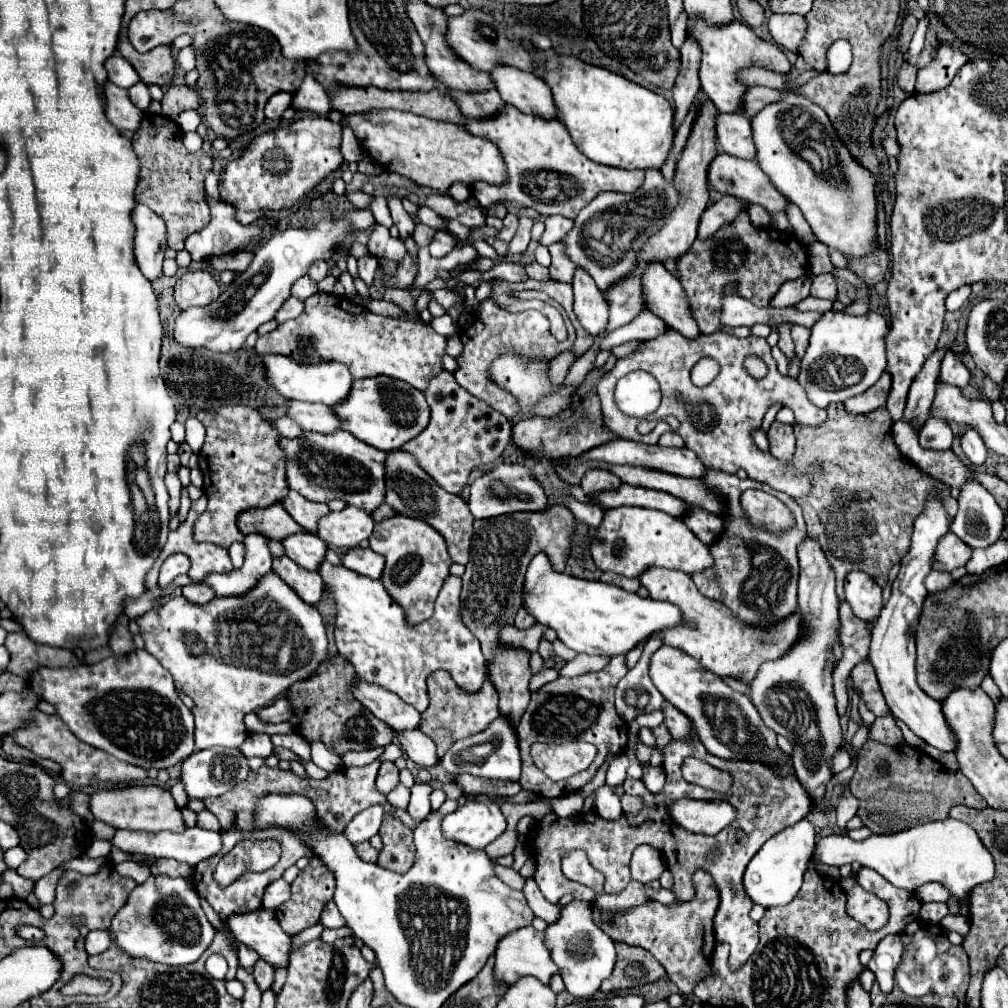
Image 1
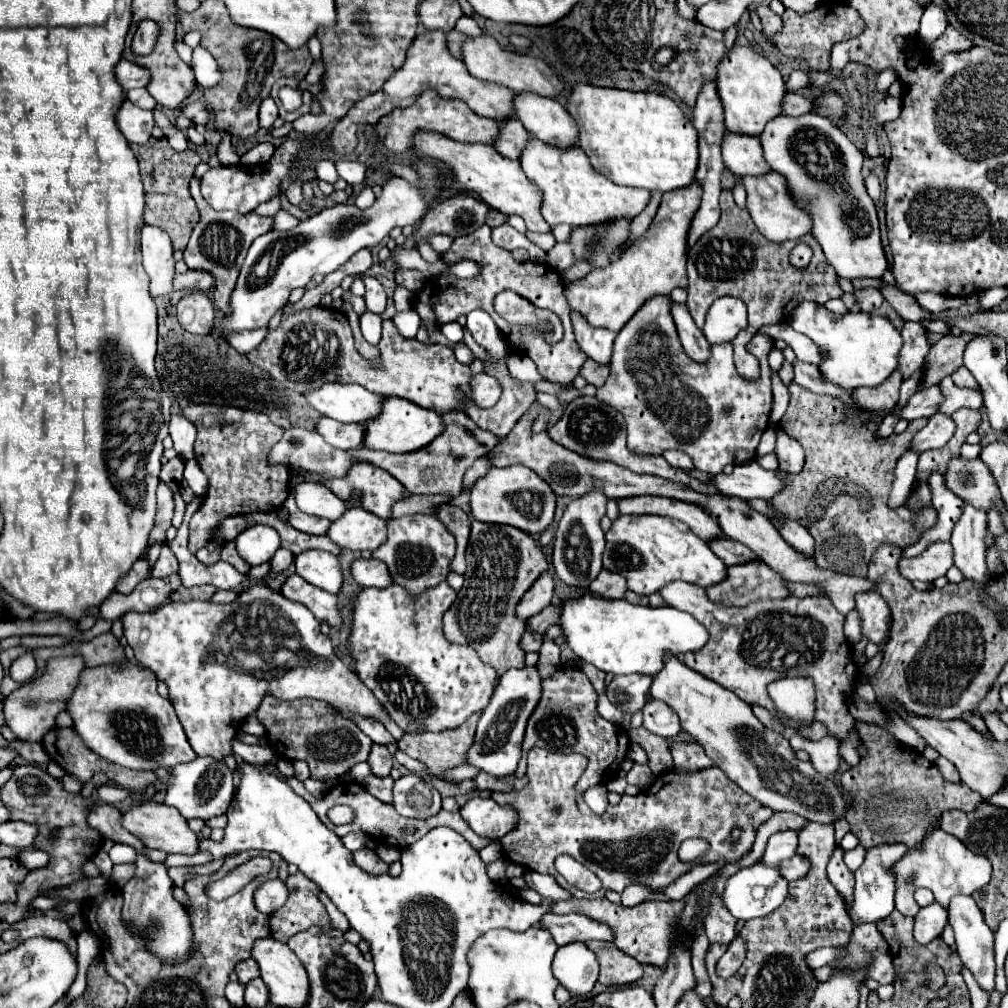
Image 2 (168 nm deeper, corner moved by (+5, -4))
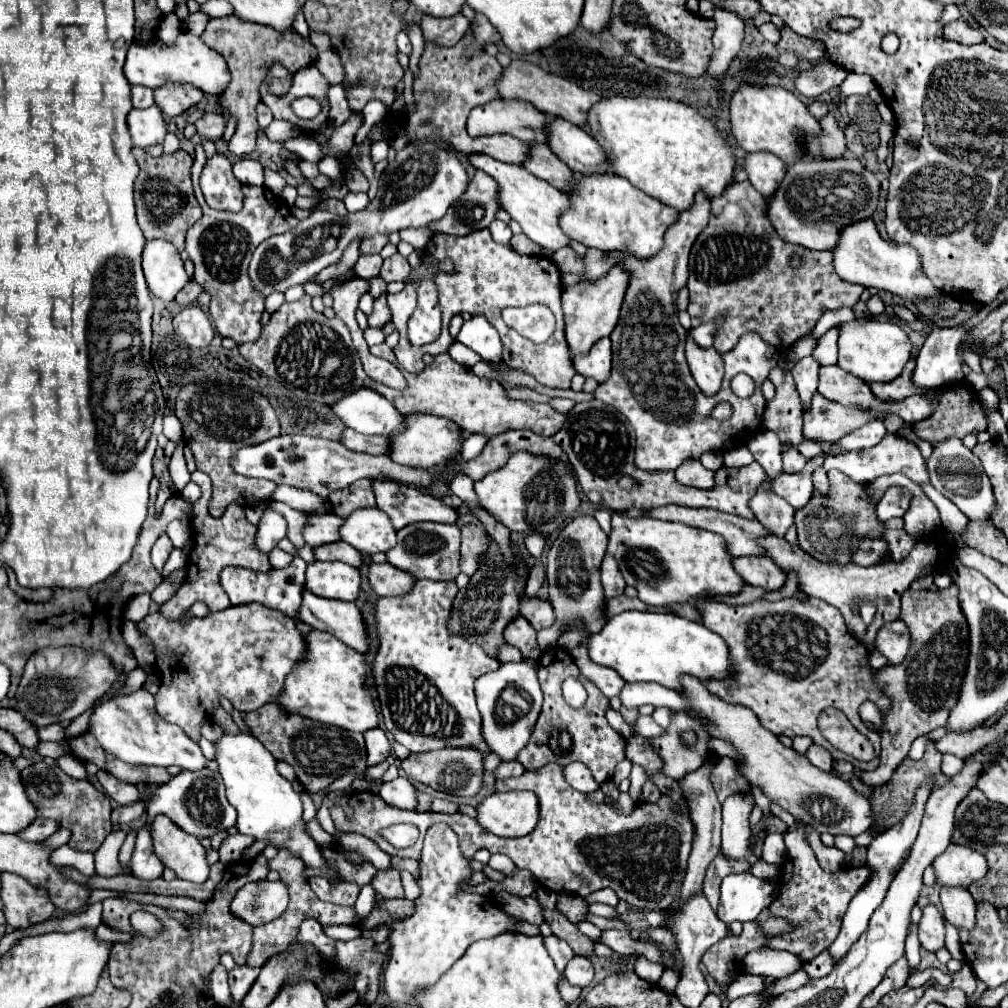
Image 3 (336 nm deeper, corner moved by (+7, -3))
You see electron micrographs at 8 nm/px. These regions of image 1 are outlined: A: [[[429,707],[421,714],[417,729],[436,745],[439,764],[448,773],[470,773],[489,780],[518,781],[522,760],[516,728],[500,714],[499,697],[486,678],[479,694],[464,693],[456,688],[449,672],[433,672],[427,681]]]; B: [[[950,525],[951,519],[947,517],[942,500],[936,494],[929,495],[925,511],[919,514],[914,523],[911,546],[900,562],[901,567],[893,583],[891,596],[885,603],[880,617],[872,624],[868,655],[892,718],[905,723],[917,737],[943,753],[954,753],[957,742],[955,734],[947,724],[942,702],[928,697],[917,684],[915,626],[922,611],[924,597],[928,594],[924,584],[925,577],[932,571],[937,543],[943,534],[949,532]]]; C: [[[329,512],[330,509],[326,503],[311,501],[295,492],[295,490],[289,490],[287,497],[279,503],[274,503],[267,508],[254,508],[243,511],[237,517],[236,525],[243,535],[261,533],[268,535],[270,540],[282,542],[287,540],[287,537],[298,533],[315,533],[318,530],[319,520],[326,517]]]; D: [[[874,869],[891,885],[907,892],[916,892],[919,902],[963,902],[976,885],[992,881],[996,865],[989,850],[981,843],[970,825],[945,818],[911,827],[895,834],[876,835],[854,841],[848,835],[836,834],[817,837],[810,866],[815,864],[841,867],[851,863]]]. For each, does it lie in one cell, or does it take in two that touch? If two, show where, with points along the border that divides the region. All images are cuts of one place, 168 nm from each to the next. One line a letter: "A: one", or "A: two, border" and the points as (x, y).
A: two, border (500, 714), (483, 730), (457, 740), (440, 759)
B: one
C: two, border (281, 502), (286, 511), (299, 524), (312, 532)
D: two, border (915, 891), (924, 883), (931, 881), (939, 882), (947, 890), (950, 899)

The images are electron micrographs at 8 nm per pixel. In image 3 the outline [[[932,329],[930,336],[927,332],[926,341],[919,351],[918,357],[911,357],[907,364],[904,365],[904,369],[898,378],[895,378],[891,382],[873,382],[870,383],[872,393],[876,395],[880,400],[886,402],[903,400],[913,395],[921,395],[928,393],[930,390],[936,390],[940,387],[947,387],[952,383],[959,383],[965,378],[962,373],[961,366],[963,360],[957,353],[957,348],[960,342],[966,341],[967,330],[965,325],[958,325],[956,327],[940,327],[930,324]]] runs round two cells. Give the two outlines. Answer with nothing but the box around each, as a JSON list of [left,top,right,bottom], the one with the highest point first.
[[913,324,966,390],[870,357,929,402]]

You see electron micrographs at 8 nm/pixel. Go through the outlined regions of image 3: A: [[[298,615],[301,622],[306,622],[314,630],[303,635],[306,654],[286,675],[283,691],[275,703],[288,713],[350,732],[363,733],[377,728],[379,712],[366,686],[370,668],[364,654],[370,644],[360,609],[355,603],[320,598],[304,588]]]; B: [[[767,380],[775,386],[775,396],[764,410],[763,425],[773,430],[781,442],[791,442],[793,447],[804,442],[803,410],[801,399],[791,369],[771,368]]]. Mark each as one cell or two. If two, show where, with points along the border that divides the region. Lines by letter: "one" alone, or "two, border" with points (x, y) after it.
A: two, border (314, 629), (319, 628), (335, 635), (363, 655)
B: one

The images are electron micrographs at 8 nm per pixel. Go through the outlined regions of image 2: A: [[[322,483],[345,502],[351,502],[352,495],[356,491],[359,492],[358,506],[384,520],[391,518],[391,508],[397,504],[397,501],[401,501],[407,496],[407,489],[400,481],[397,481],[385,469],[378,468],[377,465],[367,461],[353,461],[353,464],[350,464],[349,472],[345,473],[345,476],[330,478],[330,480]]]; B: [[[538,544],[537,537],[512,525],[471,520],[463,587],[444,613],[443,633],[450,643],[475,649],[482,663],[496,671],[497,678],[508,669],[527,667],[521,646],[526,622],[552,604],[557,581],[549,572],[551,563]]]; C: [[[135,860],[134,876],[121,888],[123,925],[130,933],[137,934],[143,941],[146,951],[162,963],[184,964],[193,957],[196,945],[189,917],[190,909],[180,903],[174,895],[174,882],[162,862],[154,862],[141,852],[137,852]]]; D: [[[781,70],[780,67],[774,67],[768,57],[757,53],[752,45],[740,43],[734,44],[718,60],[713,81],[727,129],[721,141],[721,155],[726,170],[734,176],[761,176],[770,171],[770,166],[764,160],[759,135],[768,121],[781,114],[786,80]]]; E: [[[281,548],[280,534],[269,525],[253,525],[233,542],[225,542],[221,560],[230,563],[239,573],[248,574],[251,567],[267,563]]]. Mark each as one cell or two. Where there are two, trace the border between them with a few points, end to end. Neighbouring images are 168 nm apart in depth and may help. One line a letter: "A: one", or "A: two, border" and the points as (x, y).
A: one
B: two, border (548, 572), (544, 572), (517, 602), (514, 613), (525, 622)
C: one
D: two, border (727, 130), (731, 132), (744, 132), (755, 135), (758, 138)
E: two, border (233, 541), (237, 554), (251, 566)

